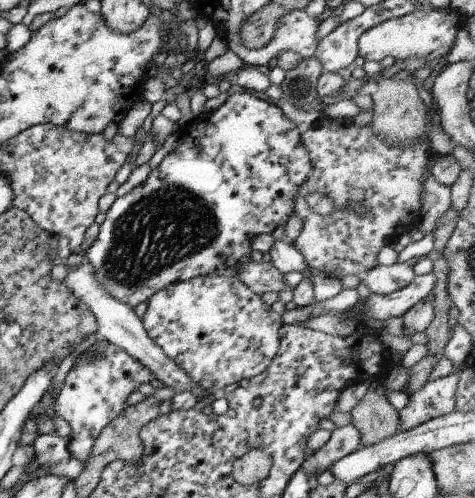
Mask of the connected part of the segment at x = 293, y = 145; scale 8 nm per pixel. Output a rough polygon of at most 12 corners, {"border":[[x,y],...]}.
{"border":[[227,96],[86,248],[134,308],[236,277],[313,170],[276,103]]}

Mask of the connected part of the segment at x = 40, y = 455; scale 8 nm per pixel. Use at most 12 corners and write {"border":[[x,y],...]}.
{"border":[[40,434],[24,482],[45,475],[75,480],[82,462],[68,454],[71,436]]}

